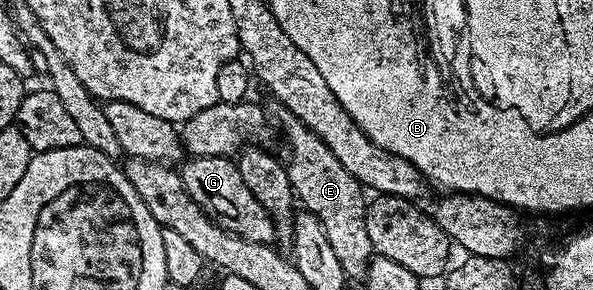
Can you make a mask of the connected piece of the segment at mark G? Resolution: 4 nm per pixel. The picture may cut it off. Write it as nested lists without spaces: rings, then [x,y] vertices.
[[[195,156],[187,160],[187,164],[180,169],[181,182],[185,193],[201,207],[208,216],[216,220],[220,228],[230,232],[232,236],[246,240],[247,242],[257,242],[259,244],[272,245],[275,240],[275,225],[273,219],[267,214],[267,210],[247,190],[247,185],[243,183],[243,178],[239,174],[236,163],[228,156]]]

